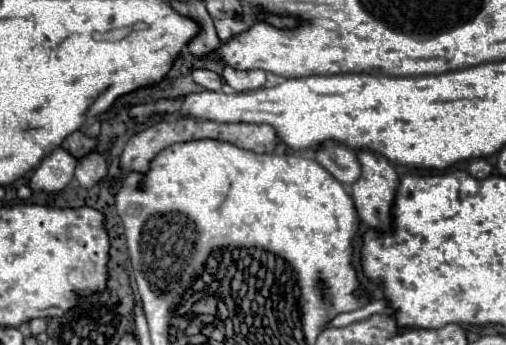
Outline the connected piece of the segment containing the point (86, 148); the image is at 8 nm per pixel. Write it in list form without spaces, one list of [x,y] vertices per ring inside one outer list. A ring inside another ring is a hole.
[[[75,131],[75,133],[71,133],[71,135],[63,141],[61,147],[63,147],[65,151],[69,151],[75,159],[81,159],[81,157],[85,157],[85,155],[89,155],[89,153],[95,151],[97,139],[91,139],[91,137],[87,137],[85,133]]]

